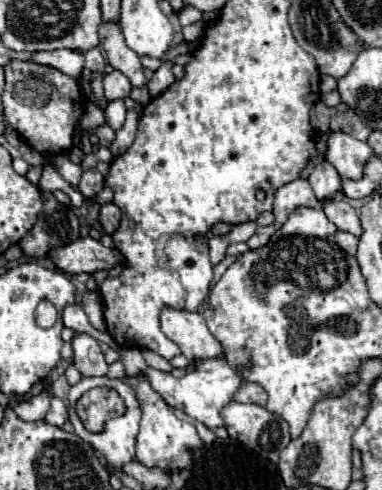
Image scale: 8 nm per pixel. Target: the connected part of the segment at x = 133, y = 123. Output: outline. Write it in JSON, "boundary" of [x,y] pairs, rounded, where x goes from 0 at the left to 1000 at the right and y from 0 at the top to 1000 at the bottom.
{"boundary":[[[364,212],[353,224],[338,224],[338,229],[332,229],[332,245],[327,245],[322,261],[317,261],[317,265],[306,265],[306,278],[301,278],[296,294],[285,298],[285,306],[291,306],[291,314],[296,314],[296,318],[322,314],[322,310],[343,298],[343,290],[353,286],[353,265],[359,265],[364,229],[369,229],[369,212]]]}

